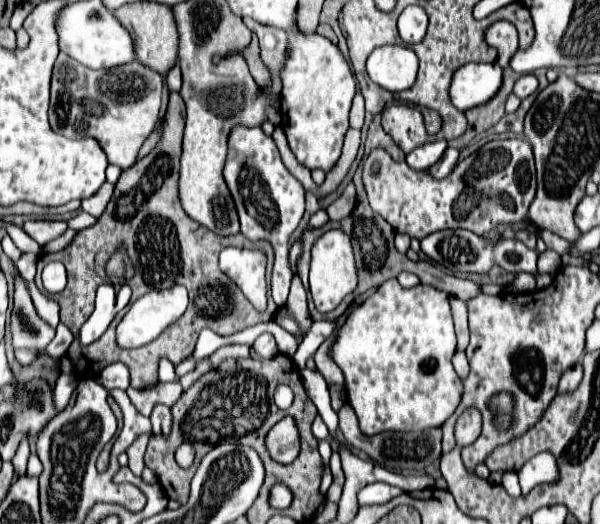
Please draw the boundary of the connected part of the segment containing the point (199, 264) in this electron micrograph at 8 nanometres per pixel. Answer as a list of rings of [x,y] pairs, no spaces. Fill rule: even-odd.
[[[173,92],[169,96],[169,108],[165,114],[165,128],[163,128],[161,142],[151,154],[141,158],[135,166],[131,166],[129,170],[123,170],[115,186],[113,198],[107,204],[103,216],[97,220],[97,224],[77,232],[77,236],[65,250],[57,254],[43,254],[37,262],[35,284],[41,292],[45,292],[41,286],[41,270],[47,262],[59,260],[67,268],[67,288],[61,294],[53,294],[51,298],[61,306],[61,322],[75,336],[73,344],[67,350],[67,356],[73,360],[77,368],[75,374],[81,378],[85,378],[83,358],[91,362],[89,368],[123,362],[131,370],[133,388],[137,390],[155,388],[159,384],[159,376],[157,376],[159,360],[169,358],[173,364],[183,362],[193,352],[197,336],[203,328],[213,328],[217,334],[229,336],[247,326],[255,326],[259,322],[271,320],[271,310],[257,312],[253,304],[245,300],[237,284],[233,284],[219,268],[219,252],[225,246],[235,244],[237,240],[227,236],[217,236],[215,232],[209,232],[209,228],[185,216],[185,210],[179,200],[179,160],[181,160],[183,132],[185,132],[185,102],[179,96],[179,92]],[[103,246],[105,246],[105,254],[113,254],[119,248],[125,248],[127,256],[133,260],[135,276],[127,280],[127,284],[133,290],[131,302],[135,302],[139,296],[151,290],[163,290],[173,284],[183,284],[189,290],[189,306],[185,314],[177,320],[177,332],[163,332],[159,338],[155,338],[153,342],[141,348],[125,350],[115,344],[115,326],[123,318],[123,312],[119,312],[99,340],[95,340],[89,346],[79,344],[79,330],[85,324],[85,320],[91,316],[95,306],[95,290],[99,284],[107,282],[105,268],[97,272],[97,264],[95,264],[95,258]]]

